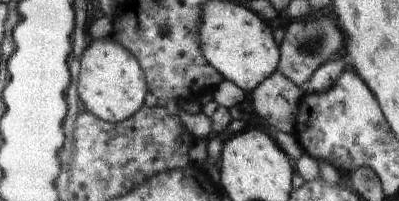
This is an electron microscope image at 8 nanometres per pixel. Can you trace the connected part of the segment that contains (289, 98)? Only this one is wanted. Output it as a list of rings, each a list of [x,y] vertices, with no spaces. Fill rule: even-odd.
[[[276,69],[254,88],[249,99],[260,118],[280,132],[292,135],[297,106],[303,94],[296,83]]]

